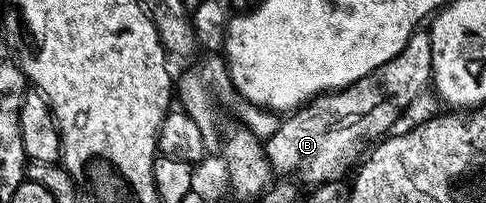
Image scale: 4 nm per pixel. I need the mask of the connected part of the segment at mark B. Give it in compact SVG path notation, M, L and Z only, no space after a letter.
M419 28L400 53L368 72L368 76L360 76L360 80L343 90L311 98L305 106L287 113L279 121L276 132L264 142L271 171L278 176L294 176L298 170L297 177L303 183L310 182L311 187L333 183L353 160L353 146L360 145L362 138L369 136L374 114L408 109L417 100L418 93L431 82L432 40L425 29Z

